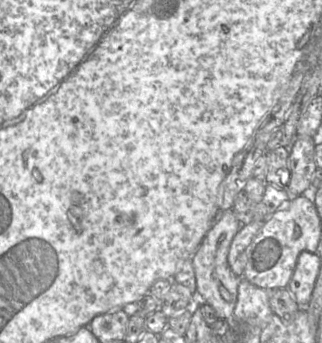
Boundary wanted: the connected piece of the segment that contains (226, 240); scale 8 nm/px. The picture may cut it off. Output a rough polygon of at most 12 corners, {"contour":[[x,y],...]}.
{"contour":[[220,212],[191,258],[196,299],[233,319],[228,253],[242,223]]}

